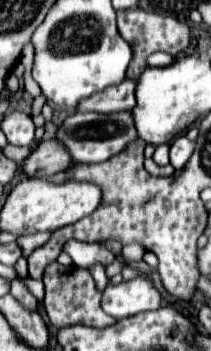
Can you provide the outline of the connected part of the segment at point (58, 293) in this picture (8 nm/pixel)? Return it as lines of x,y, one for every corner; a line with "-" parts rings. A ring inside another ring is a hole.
54,261
46,267
42,281
46,287
46,297
44,297
42,305
44,305
44,311
50,319
50,323
56,329
64,329
70,325
86,325
86,327
104,329
104,327
110,327
114,323
114,317
110,317
102,311
102,305
100,305
102,293
98,291
88,269
82,269
76,265
64,267
58,261

